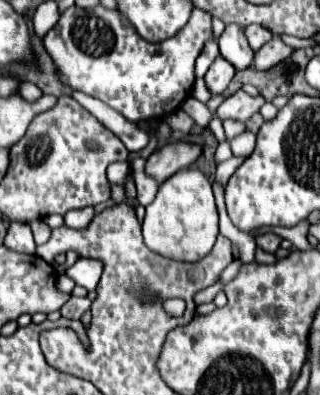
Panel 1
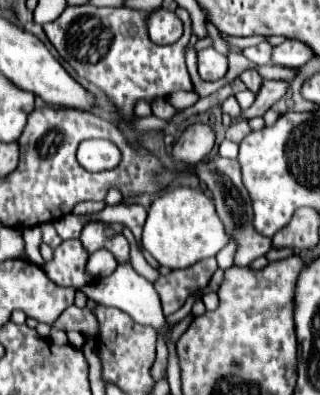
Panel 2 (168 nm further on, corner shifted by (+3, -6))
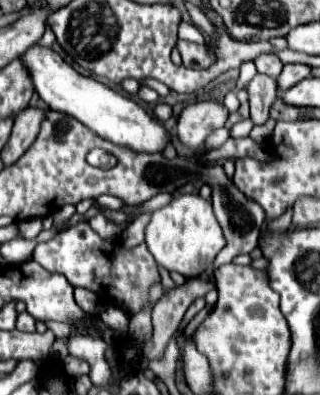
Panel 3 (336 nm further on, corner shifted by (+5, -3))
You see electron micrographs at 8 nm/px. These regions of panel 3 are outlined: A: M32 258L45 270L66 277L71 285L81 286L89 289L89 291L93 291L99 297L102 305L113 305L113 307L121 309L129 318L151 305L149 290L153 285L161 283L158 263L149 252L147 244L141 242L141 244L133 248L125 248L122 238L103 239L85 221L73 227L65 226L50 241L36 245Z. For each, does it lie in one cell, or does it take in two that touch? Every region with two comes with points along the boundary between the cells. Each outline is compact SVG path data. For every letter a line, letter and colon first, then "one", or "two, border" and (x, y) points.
A: one

